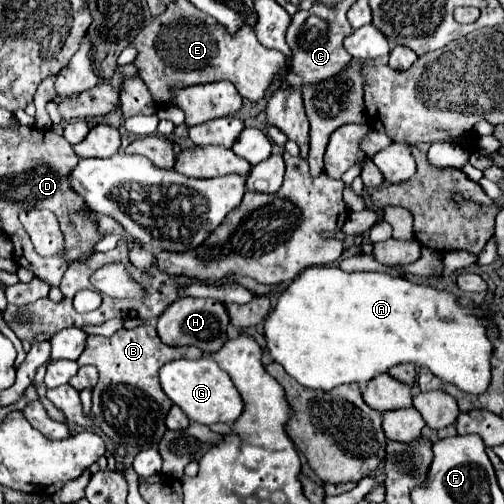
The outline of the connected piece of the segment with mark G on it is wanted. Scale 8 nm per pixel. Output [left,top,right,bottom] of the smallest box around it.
[160,355,244,425]

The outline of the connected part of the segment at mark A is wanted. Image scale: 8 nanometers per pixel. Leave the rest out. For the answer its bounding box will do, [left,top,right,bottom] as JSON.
[264,267,494,395]

